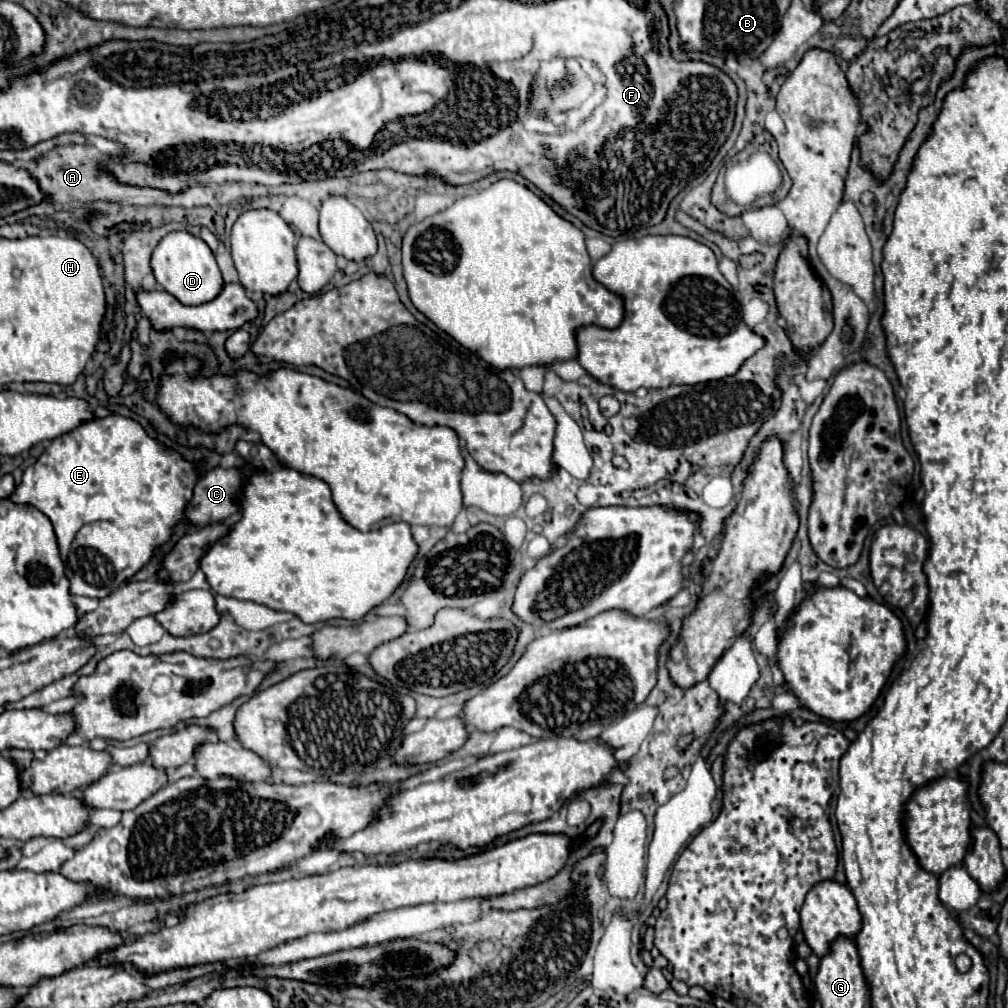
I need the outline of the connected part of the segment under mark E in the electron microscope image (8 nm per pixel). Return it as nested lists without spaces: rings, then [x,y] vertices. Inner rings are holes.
[[[106,416],[84,422],[72,432],[52,440],[36,464],[24,470],[22,482],[10,500],[28,502],[50,518],[66,572],[72,566],[68,572],[70,594],[100,600],[114,592],[124,580],[132,578],[150,560],[158,544],[170,540],[174,524],[182,520],[186,502],[190,502],[196,480],[194,464],[152,440],[136,420]]]

